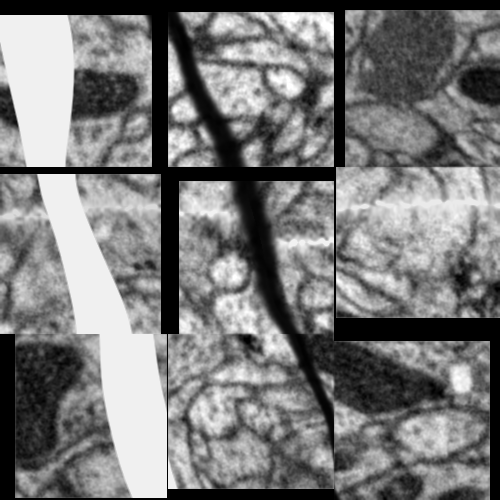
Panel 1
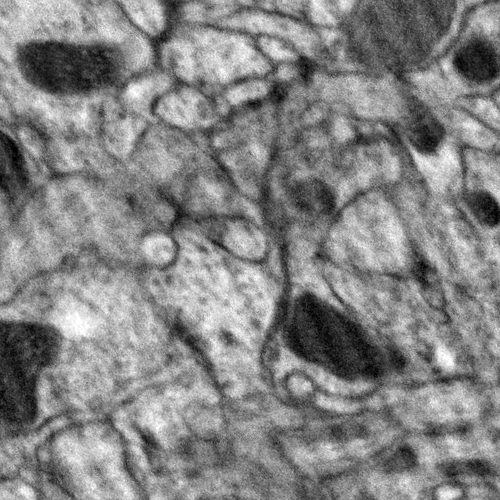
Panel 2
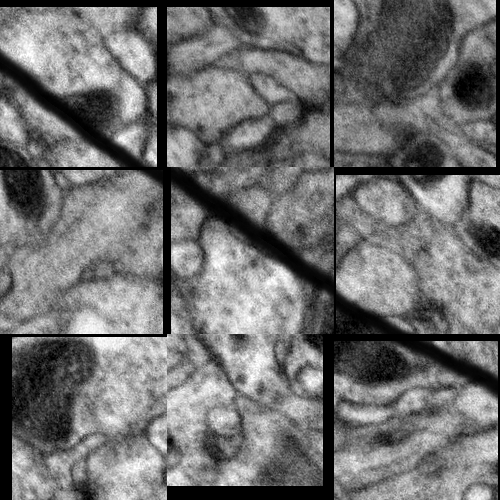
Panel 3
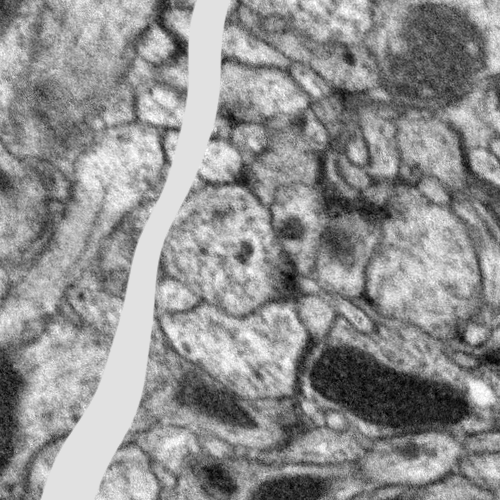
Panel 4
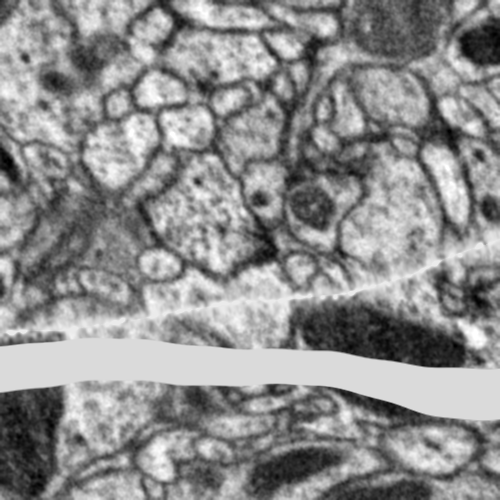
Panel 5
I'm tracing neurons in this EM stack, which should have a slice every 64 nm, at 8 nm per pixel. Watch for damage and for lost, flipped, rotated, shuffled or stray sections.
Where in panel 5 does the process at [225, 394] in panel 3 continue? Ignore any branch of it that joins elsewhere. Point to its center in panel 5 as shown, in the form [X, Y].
[164, 452]

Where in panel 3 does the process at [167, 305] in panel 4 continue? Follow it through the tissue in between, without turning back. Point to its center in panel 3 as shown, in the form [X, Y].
[187, 260]

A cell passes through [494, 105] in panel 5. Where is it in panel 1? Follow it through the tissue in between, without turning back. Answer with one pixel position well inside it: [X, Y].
[496, 131]

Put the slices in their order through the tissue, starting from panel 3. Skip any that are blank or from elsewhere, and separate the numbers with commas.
3, 2, 1, 5, 4

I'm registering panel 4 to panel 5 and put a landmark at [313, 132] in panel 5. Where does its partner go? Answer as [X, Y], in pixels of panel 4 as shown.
[348, 173]

